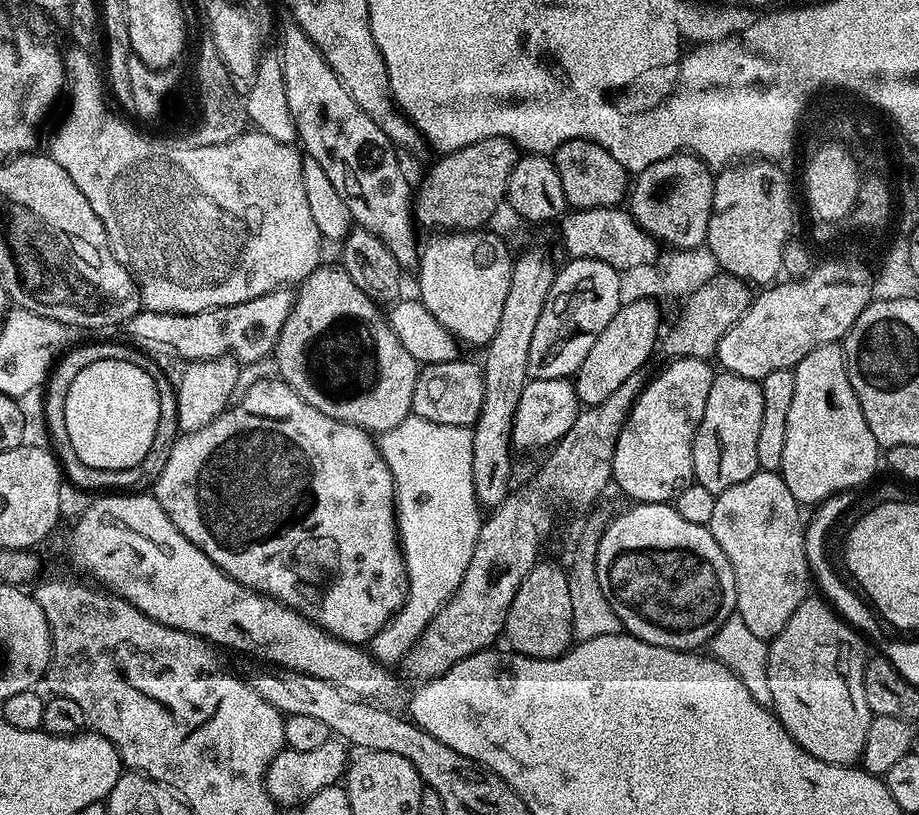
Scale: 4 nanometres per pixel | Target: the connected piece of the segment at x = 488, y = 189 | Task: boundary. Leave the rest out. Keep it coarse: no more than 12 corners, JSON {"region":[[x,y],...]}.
{"region":[[486,138],[439,157],[419,185],[419,223],[480,230],[522,155]]}

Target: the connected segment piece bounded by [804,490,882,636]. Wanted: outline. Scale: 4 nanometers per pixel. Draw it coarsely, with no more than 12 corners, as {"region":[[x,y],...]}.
{"region":[[840,492],[805,527],[809,569],[821,595],[857,631],[881,632],[873,607],[841,580],[826,554],[830,527],[859,499]]}

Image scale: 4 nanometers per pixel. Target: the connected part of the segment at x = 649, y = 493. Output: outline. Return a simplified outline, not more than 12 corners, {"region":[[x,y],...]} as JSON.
{"region":[[673,360],[645,383],[616,443],[615,487],[675,501],[717,373]]}

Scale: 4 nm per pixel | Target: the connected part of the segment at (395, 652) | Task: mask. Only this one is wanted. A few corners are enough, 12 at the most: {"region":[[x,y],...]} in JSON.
{"region":[[396,427],[408,601],[392,666],[460,589],[480,537],[471,427]]}

